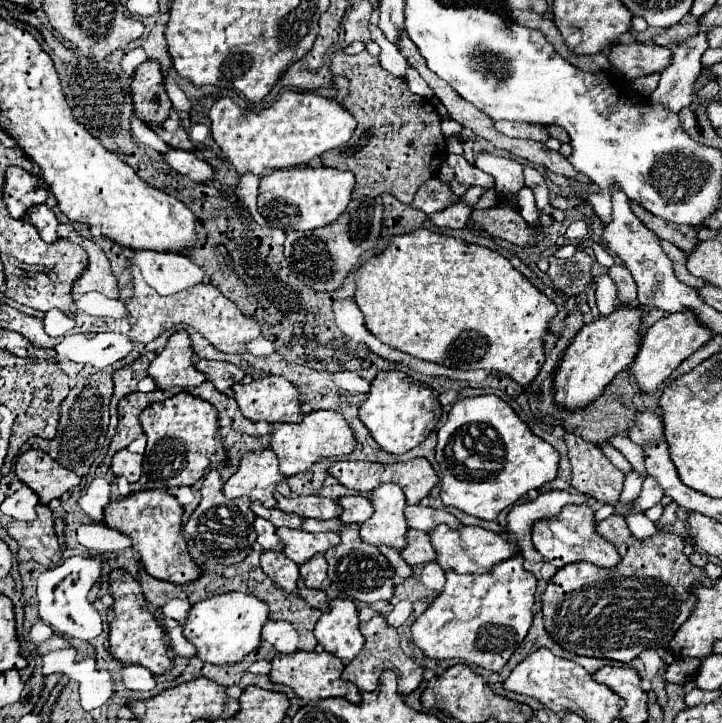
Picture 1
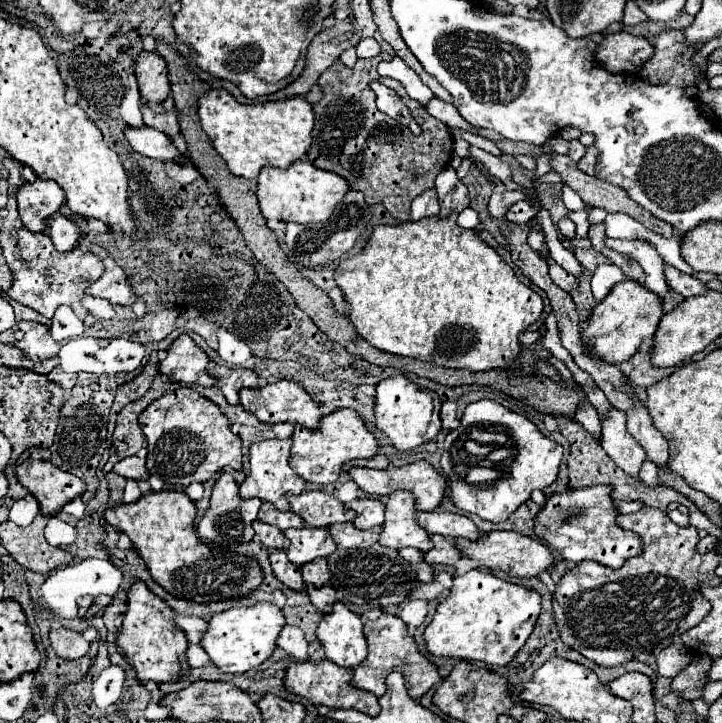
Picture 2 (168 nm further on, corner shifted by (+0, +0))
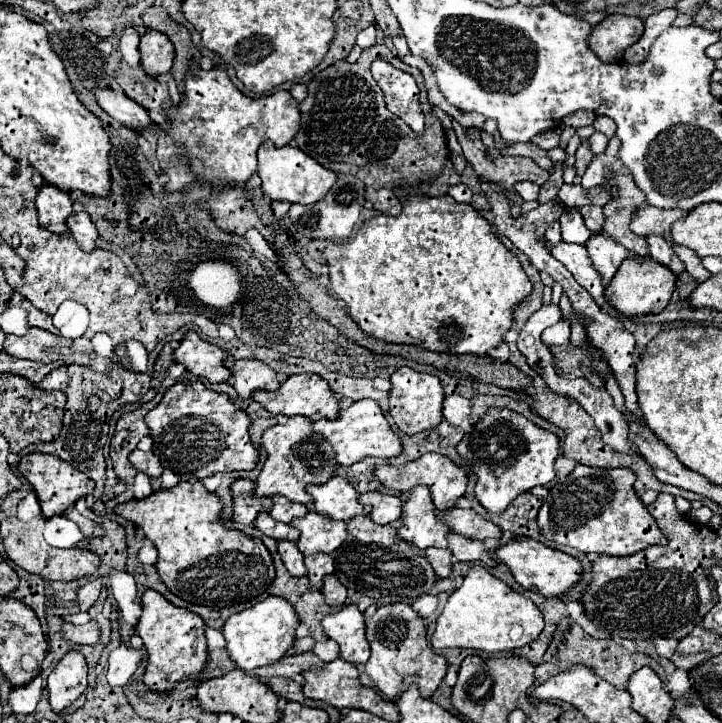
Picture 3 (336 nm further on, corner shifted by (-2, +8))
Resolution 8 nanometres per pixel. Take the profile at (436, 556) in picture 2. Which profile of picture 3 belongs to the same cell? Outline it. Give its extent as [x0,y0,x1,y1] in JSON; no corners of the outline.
[447,532,491,564]

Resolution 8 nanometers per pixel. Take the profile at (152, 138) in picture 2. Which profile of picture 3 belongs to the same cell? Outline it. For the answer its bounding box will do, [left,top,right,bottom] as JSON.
[95,88,153,130]

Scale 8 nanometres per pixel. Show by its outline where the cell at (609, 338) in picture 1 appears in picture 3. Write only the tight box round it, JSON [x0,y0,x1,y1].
[605,256,677,320]

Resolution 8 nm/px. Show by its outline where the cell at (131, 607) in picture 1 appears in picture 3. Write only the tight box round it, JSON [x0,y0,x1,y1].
[135,590,207,694]

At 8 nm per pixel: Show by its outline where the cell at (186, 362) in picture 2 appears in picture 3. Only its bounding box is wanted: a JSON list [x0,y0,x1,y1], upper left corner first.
[175,330,231,384]

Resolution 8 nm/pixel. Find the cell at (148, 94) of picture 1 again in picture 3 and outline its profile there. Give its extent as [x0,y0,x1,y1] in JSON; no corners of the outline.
[139,30,175,76]

